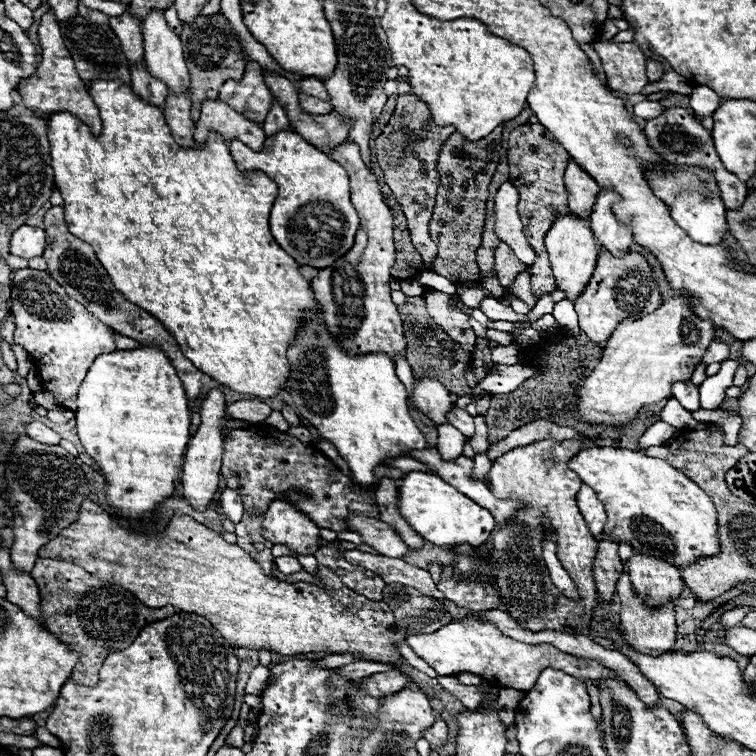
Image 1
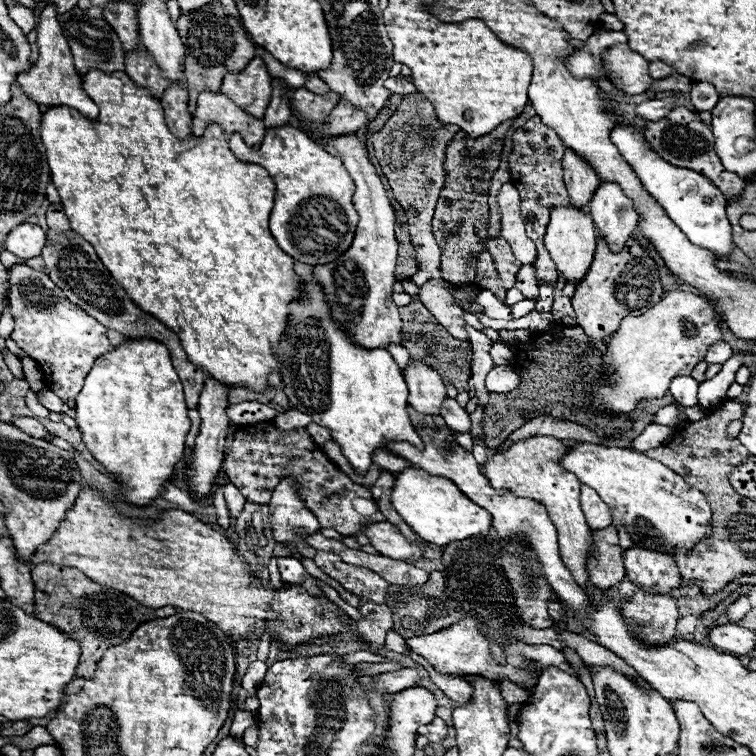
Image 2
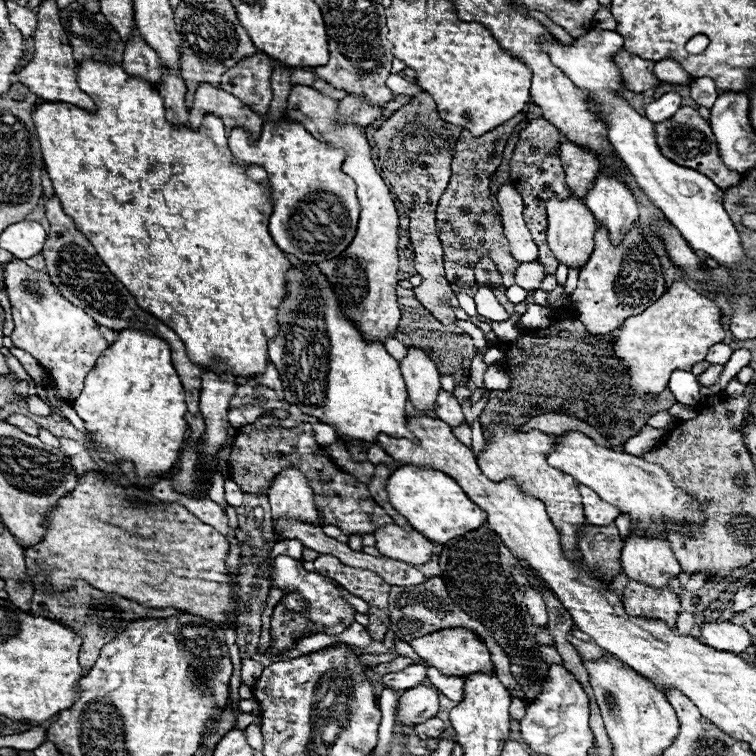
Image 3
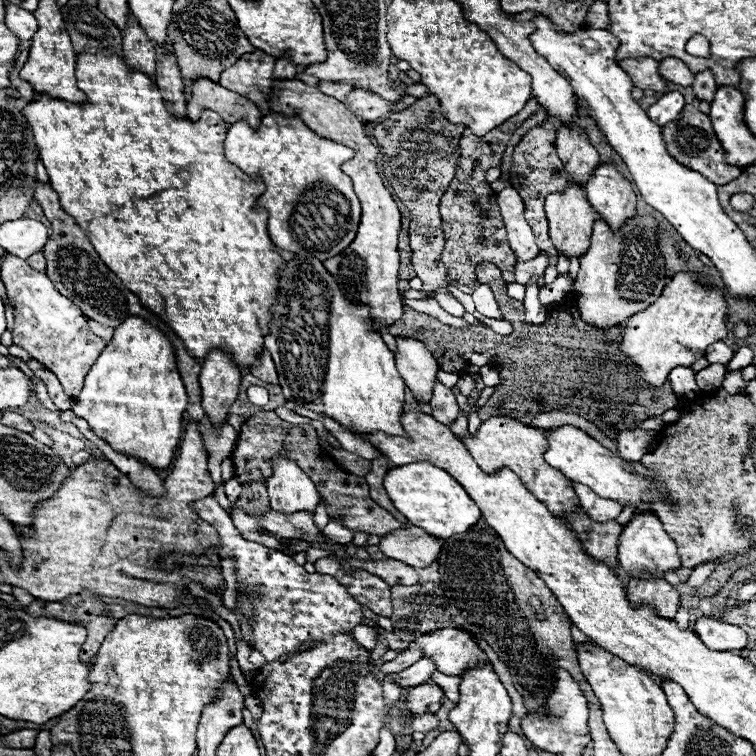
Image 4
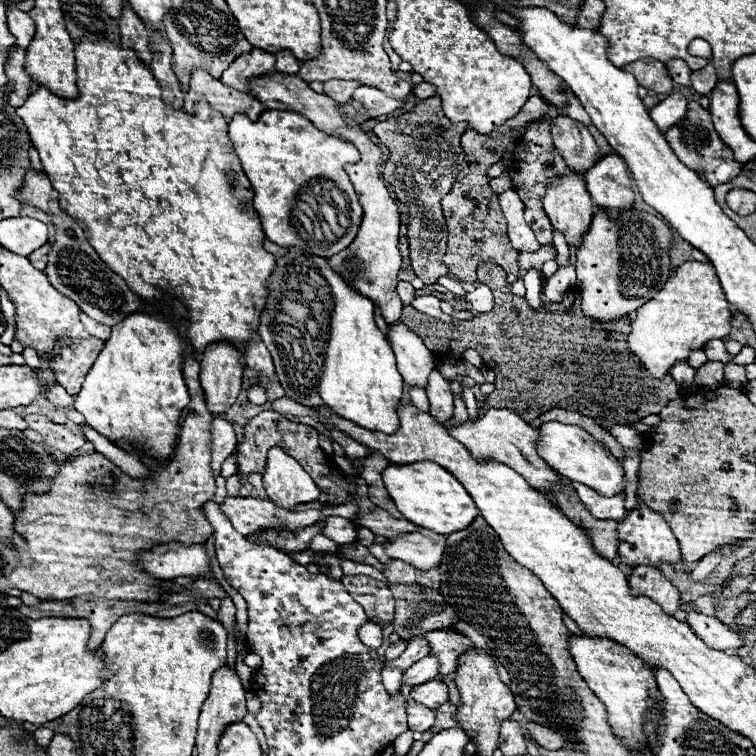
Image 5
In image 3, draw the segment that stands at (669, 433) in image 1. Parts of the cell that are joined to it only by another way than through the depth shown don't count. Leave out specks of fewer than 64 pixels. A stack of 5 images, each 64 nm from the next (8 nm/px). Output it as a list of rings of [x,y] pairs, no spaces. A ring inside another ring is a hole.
[[[644,426],[640,434],[636,434],[636,438],[628,440],[622,448],[628,454],[644,454],[646,450],[652,450],[656,444],[662,442],[662,438],[668,434],[668,430],[660,430],[660,428],[652,428],[652,426]]]

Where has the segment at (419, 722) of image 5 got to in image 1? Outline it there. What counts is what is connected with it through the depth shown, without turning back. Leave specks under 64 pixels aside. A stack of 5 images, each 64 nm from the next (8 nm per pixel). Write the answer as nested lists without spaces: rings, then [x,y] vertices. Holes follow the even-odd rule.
[[[438,718],[438,720],[432,724],[432,728],[424,730],[422,736],[424,736],[432,746],[444,746],[444,744],[448,742],[448,728],[446,728],[446,722]]]

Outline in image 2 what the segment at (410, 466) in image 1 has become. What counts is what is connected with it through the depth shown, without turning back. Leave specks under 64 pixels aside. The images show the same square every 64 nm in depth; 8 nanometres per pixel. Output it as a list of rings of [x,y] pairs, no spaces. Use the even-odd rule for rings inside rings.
[[[378,450],[378,452],[374,454],[374,464],[382,466],[382,468],[386,468],[386,470],[390,470],[390,472],[402,472],[402,470],[414,466],[412,462],[402,460],[402,458],[398,458],[398,456],[390,454],[390,452],[384,452],[384,450]]]

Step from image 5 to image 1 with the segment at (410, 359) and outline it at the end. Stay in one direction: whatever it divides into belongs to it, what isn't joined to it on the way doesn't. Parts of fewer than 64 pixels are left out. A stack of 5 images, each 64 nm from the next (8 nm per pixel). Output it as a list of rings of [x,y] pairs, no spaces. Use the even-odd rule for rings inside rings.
[[[428,378],[416,382],[414,402],[434,424],[446,424],[448,422],[446,416],[454,408],[450,392],[438,380]]]

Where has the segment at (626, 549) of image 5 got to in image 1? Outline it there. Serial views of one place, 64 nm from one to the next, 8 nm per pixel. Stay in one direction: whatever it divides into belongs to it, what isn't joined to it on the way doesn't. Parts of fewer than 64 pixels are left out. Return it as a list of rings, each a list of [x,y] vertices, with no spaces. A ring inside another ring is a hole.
[[[634,554],[628,560],[626,570],[638,596],[644,598],[644,604],[652,608],[660,608],[668,602],[674,602],[674,598],[678,598],[684,590],[684,582],[680,578],[678,568],[664,560]]]

